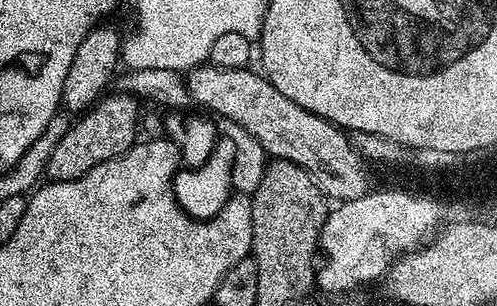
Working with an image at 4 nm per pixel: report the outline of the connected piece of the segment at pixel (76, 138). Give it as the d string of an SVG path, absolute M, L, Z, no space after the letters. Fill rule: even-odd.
M107 93L81 116L79 121L71 122L68 133L60 137L60 145L52 152L52 157L46 166L45 178L59 183L60 181L76 181L84 177L96 165L109 159L124 155L134 146L140 135L139 100L133 94L113 95Z

